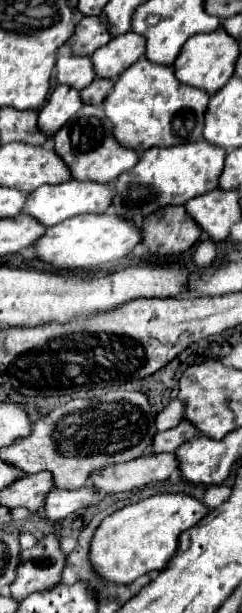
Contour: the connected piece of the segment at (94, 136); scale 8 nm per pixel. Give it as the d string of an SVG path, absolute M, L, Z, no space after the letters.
M84 104L70 120L54 134L54 150L64 160L64 164L70 168L72 180L78 182L100 182L110 184L114 182L122 172L130 170L138 162L138 152L130 152L128 148L122 148L118 142L114 142L110 122L106 120L102 108L94 108L90 104Z

